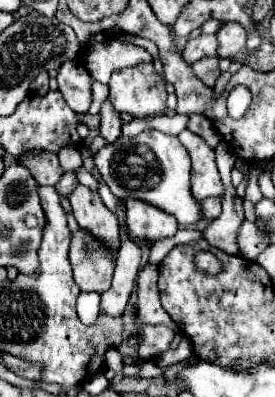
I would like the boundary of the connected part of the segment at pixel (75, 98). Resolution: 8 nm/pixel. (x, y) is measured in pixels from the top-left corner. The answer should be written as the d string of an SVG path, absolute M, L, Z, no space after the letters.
M67 61L59 69L57 75L59 91L69 103L71 109L77 113L87 113L91 105L91 75L87 75L87 69L83 67L83 61Z

